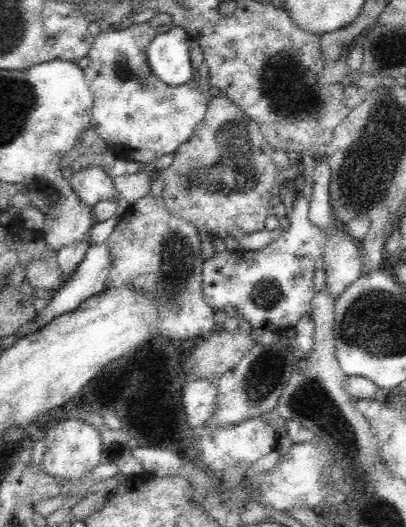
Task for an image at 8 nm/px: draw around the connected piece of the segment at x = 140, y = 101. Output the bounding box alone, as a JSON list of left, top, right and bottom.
[83,24,215,168]

